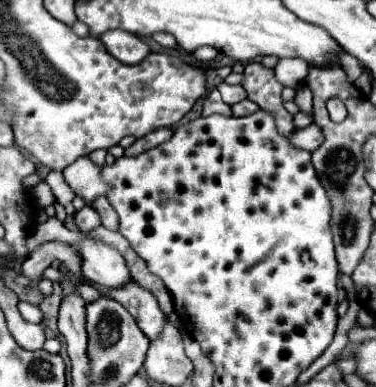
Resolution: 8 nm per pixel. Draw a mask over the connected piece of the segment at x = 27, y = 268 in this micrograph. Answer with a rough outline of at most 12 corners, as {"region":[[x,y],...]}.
{"region":[[49,242],[25,258],[21,274],[41,278],[53,258],[81,274],[81,262],[69,244]]}

